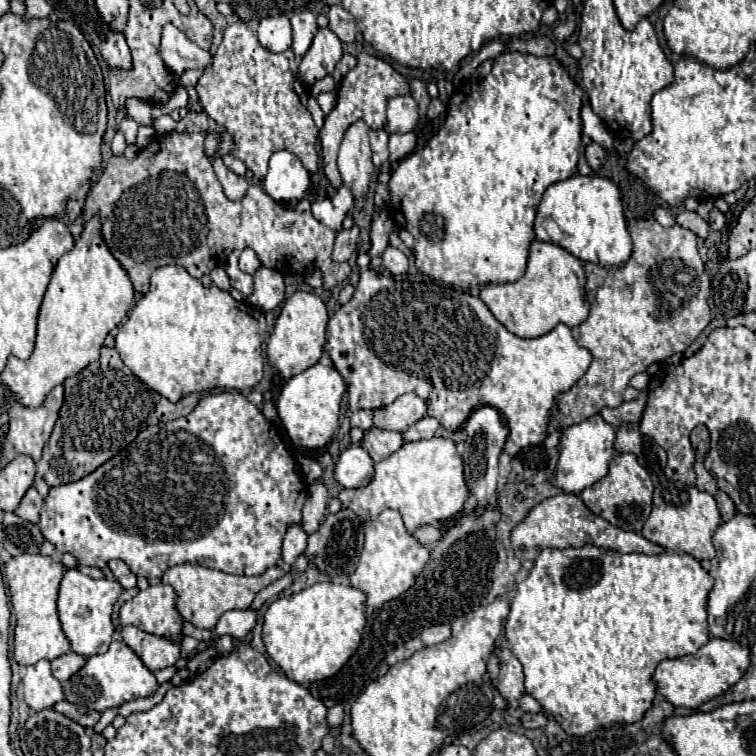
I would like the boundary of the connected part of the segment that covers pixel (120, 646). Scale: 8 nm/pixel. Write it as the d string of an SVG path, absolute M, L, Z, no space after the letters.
M114 640L104 654L96 654L86 660L86 664L70 676L70 680L62 682L64 696L72 704L86 704L92 710L104 712L108 708L118 708L124 702L148 698L158 690L154 674L142 664L142 660L120 640Z

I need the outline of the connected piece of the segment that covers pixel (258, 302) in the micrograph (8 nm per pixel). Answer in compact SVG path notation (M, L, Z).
M262 266L254 274L254 292L246 298L246 302L260 312L268 312L274 310L282 300L284 300L282 274Z

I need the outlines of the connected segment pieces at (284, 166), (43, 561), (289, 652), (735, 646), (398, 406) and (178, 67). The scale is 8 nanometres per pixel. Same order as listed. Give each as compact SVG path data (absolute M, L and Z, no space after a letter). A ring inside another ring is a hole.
M274 152L264 178L264 190L282 206L294 208L310 188L310 174L302 162L286 152Z
M20 554L6 564L10 602L16 614L16 632L14 632L14 659L22 666L36 664L40 658L54 660L70 652L70 642L62 632L56 598L58 586L64 574L64 564L42 554Z
M334 582L314 584L298 594L270 604L264 614L262 640L270 658L284 674L298 682L318 682L334 676L360 648L366 624L364 592Z
M710 638L696 654L670 658L658 664L654 672L654 680L658 684L658 692L666 696L678 708L698 708L700 704L724 694L732 688L750 666L750 648L736 640Z
M404 394L396 398L396 402L392 402L390 406L378 408L374 412L374 426L384 428L384 430L404 432L408 426L424 418L426 412L428 412L428 404L420 400L420 396Z
M172 24L164 26L160 54L166 66L176 74L182 74L184 70L192 70L192 68L206 70L208 66L212 66L212 54L190 42L186 34L182 34Z

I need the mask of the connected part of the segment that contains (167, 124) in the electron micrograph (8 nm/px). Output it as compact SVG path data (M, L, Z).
M160 116L160 118L156 118L154 120L154 124L152 124L152 128L156 130L156 134L166 134L166 132L172 132L174 130L174 126L176 126L176 122L172 120L172 116Z

